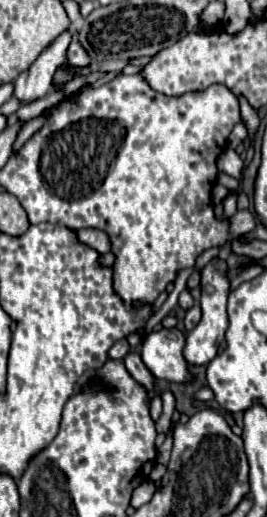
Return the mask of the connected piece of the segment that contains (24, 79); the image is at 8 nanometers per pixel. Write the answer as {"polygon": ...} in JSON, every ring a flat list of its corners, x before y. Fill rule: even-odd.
{"polygon":[[68,28,52,46,44,48,42,54,36,58,36,62,16,78,16,98,22,100,22,104,34,102,42,96,46,96,52,88,52,80,56,70,66,62,66,52,72,42,72,28]]}

